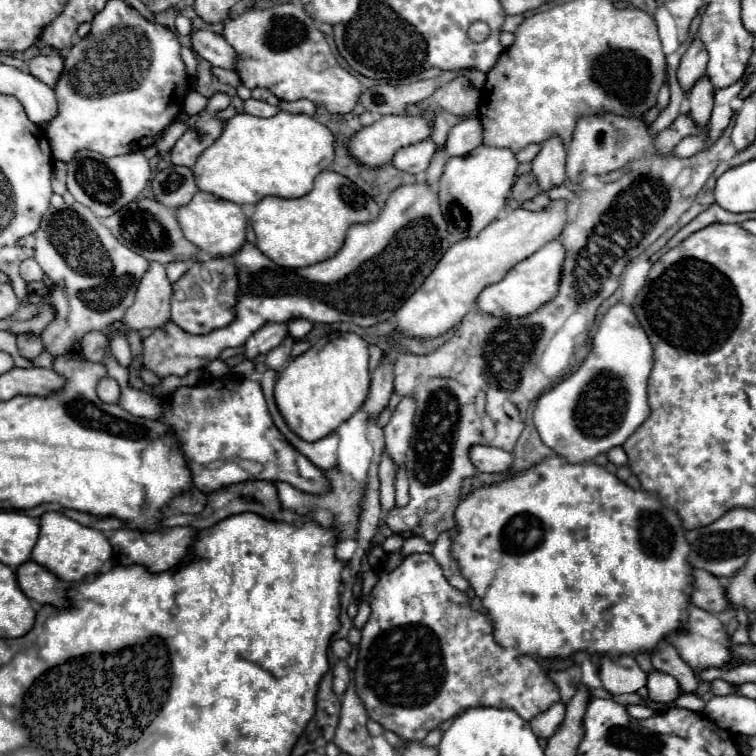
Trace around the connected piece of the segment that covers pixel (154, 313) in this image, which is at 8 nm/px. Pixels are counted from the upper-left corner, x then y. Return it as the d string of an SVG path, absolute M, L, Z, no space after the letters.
M150 263L148 273L142 277L136 301L124 313L122 325L126 329L158 329L170 321L170 297L172 285L166 277L162 263Z

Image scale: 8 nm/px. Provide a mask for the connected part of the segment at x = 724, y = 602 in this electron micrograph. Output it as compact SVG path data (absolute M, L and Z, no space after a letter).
M694 569L694 593L690 597L692 605L710 611L710 613L724 613L730 609L730 601L726 597L726 587L712 577L710 573L704 573L704 569Z

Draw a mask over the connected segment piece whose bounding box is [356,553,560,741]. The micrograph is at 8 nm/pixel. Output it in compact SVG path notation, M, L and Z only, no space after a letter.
M430 553L408 555L392 573L382 571L370 593L370 607L372 613L362 627L356 663L356 693L364 701L370 719L406 741L422 741L428 731L470 707L506 707L514 709L522 719L532 721L560 701L556 685L546 677L536 659L506 659L504 649L492 639L490 619L470 609L468 595L456 591L444 579L440 565Z

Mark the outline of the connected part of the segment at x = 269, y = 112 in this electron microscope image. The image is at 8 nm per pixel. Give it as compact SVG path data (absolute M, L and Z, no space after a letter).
M248 99L244 103L244 111L246 113L252 113L256 117L274 117L280 109L270 105L270 103L264 103L264 101L256 101L256 99Z

